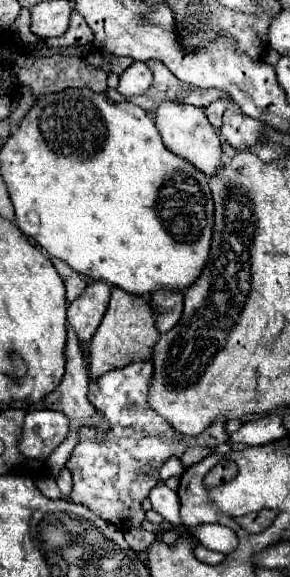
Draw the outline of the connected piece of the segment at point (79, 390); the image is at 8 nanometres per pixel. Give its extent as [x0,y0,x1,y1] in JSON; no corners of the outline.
[44,327,110,431]

